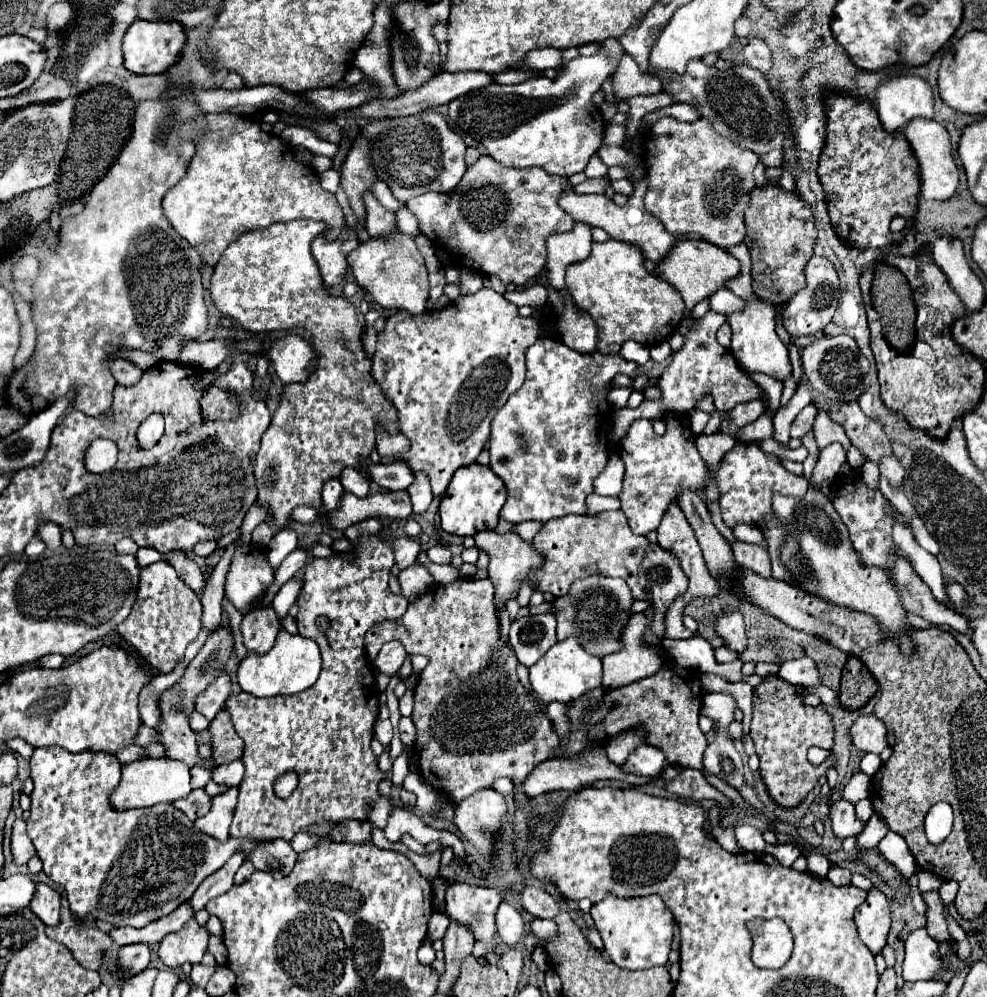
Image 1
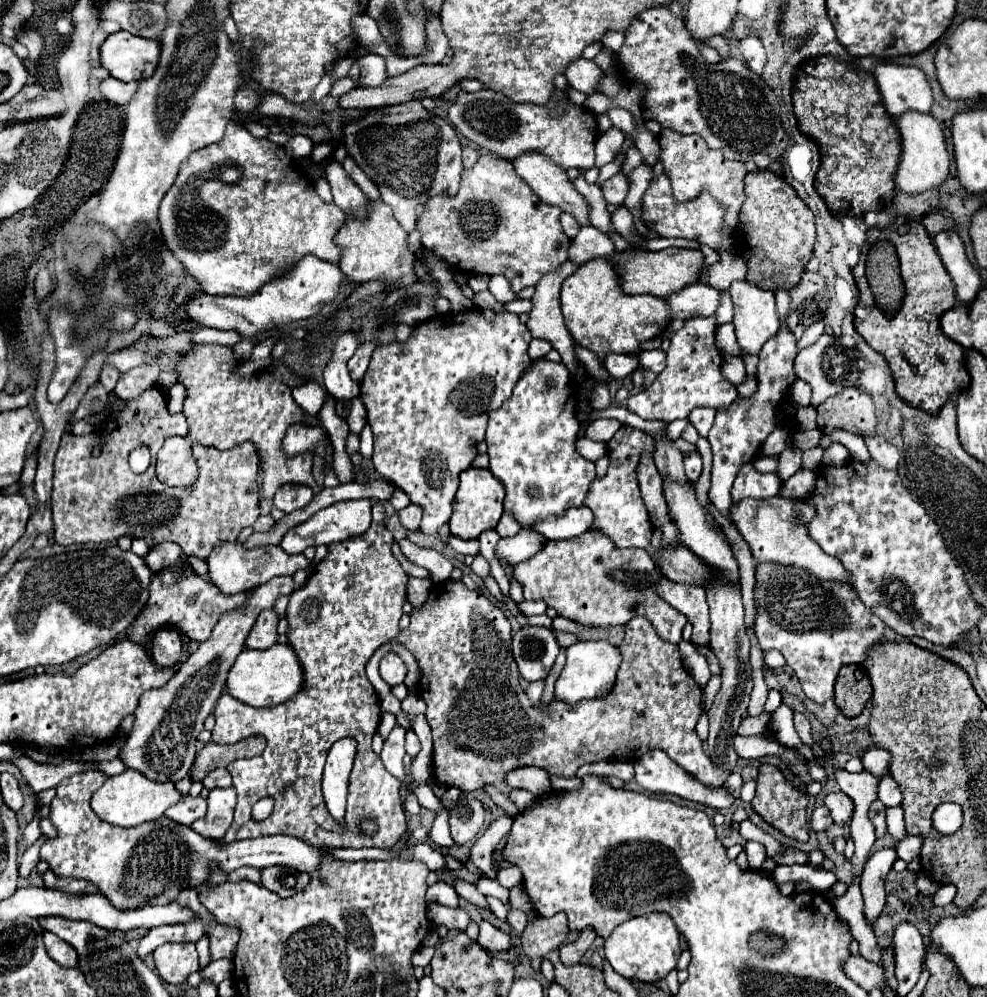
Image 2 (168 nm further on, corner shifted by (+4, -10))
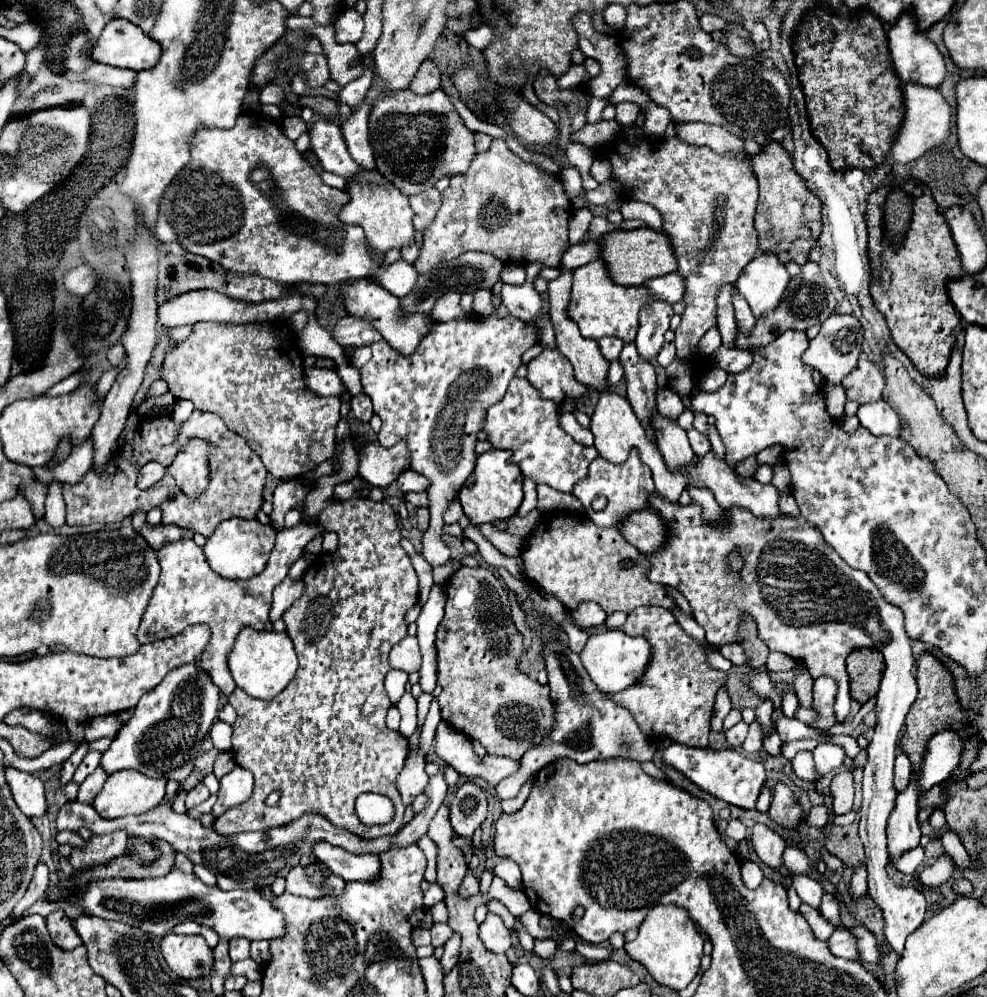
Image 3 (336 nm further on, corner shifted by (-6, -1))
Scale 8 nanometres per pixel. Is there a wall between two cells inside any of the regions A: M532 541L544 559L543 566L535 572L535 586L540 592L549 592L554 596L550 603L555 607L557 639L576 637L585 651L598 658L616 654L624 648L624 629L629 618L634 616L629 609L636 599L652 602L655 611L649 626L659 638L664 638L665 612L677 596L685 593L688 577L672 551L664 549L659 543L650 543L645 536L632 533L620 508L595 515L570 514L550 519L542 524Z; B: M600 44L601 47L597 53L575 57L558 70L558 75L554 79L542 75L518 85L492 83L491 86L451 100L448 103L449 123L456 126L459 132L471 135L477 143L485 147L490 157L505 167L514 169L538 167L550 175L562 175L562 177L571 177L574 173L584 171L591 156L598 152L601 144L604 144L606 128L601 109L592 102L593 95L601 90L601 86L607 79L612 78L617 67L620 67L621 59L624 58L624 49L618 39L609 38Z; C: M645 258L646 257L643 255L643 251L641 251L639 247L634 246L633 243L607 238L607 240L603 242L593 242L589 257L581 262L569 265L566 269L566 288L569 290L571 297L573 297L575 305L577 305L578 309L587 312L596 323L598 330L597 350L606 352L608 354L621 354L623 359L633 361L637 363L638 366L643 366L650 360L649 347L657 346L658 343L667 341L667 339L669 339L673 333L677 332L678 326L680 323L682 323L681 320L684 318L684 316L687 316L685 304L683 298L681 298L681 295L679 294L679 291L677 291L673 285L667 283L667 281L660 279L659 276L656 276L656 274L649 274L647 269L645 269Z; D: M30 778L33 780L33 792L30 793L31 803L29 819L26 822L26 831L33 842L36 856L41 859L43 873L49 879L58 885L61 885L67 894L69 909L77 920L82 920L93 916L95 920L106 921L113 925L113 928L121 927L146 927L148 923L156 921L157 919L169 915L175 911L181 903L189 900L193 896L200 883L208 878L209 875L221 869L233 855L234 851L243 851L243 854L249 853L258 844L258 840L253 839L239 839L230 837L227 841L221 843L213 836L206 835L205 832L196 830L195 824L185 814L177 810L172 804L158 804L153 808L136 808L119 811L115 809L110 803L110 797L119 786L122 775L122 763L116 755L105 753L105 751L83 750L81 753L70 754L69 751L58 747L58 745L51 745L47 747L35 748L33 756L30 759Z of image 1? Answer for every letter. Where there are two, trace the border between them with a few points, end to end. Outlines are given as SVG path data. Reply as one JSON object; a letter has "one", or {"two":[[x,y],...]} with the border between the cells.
{"A":{"two":[[554,597],[564,594],[579,577],[600,572],[622,578],[635,599]]},"B":"one","C":{"two":[[648,347],[641,342],[627,340],[620,347],[618,353]]},"D":"one"}

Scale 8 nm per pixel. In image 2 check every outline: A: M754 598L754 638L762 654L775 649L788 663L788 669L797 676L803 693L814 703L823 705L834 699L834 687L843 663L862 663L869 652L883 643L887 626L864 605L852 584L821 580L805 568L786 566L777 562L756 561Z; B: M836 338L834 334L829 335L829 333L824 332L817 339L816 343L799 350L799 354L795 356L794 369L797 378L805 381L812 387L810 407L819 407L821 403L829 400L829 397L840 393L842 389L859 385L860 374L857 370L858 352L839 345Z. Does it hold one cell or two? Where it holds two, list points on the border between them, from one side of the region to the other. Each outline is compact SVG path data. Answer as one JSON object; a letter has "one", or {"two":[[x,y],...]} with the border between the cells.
{"A":"one","B":"one"}

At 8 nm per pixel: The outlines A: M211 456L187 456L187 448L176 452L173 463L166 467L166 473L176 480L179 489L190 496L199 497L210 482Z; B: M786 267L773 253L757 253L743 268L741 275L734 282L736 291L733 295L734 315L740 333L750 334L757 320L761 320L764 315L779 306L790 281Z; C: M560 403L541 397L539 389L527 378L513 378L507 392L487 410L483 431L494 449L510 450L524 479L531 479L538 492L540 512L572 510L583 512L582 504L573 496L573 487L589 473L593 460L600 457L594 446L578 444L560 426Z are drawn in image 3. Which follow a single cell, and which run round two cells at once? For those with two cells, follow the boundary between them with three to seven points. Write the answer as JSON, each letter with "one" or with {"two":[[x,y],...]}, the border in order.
{"A":"one","B":{"two":[[736,291],[749,306],[755,321]]},"C":{"two":[[536,485],[545,484],[556,491],[572,493]]}}

